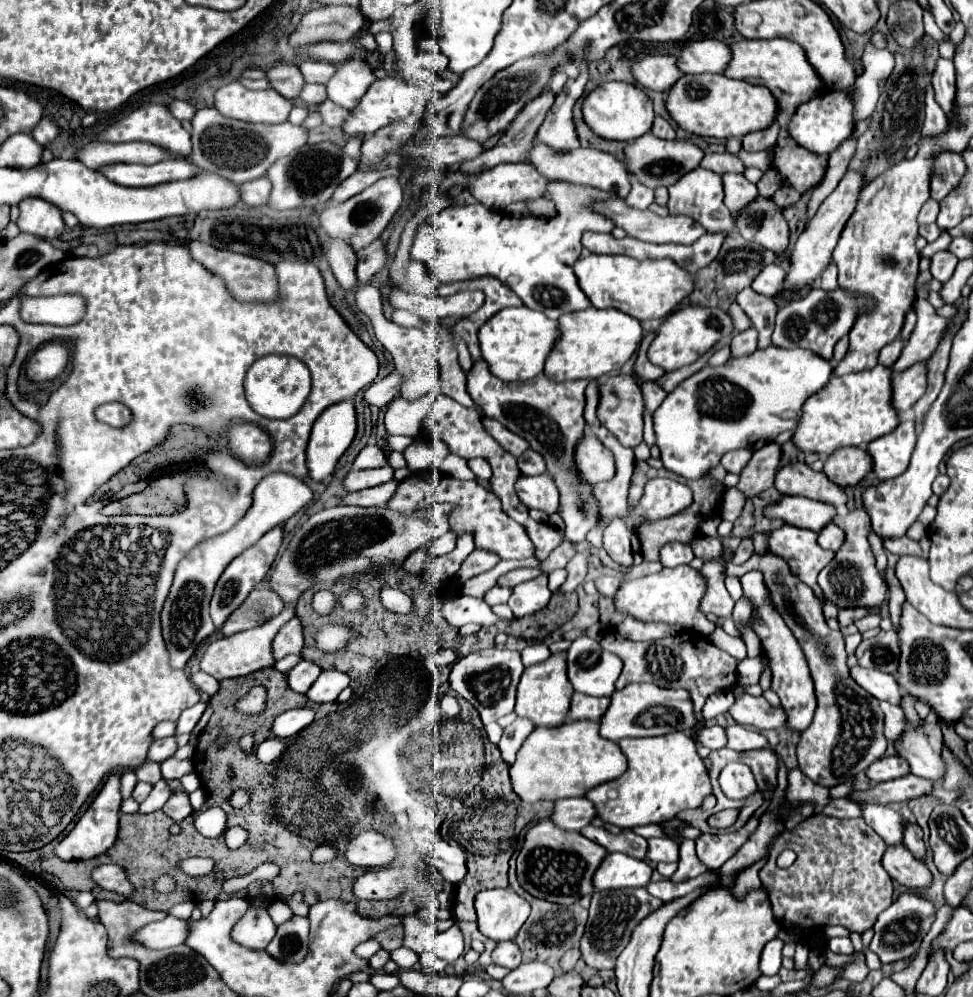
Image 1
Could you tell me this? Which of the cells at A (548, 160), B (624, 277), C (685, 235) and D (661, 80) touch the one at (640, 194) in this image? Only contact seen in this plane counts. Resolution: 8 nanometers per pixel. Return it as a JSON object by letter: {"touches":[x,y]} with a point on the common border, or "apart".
{"A":{"touches":[630,185]},"B":"apart","C":{"touches":[634,208]},"D":"apart"}

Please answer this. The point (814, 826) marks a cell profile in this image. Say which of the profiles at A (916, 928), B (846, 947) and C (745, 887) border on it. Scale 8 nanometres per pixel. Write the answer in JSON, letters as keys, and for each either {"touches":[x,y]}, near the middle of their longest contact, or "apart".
{"A":{"touches":[881,911]},"B":{"touches":[836,952]},"C":{"touches":[759,875]}}

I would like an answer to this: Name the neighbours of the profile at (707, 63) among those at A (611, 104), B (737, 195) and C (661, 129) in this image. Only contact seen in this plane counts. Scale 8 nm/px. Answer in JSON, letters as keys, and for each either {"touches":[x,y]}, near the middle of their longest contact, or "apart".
{"A":"apart","B":"apart","C":"apart"}

